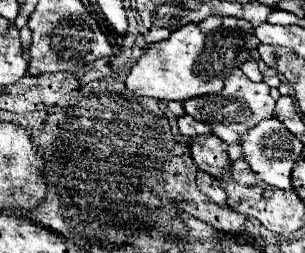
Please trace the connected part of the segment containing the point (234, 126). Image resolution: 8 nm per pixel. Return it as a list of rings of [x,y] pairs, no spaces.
[[[234,69],[226,77],[224,89],[220,93],[186,99],[184,111],[186,111],[186,115],[194,117],[196,121],[204,121],[206,125],[210,125],[212,135],[216,135],[218,139],[222,139],[228,145],[228,159],[230,159],[230,163],[234,163],[242,157],[242,151],[238,147],[238,139],[242,137],[242,133],[246,133],[250,127],[254,127],[254,123],[258,123],[262,119],[270,119],[274,115],[274,99],[270,97],[268,91],[270,91],[270,87],[266,83],[254,83],[240,69]]]

